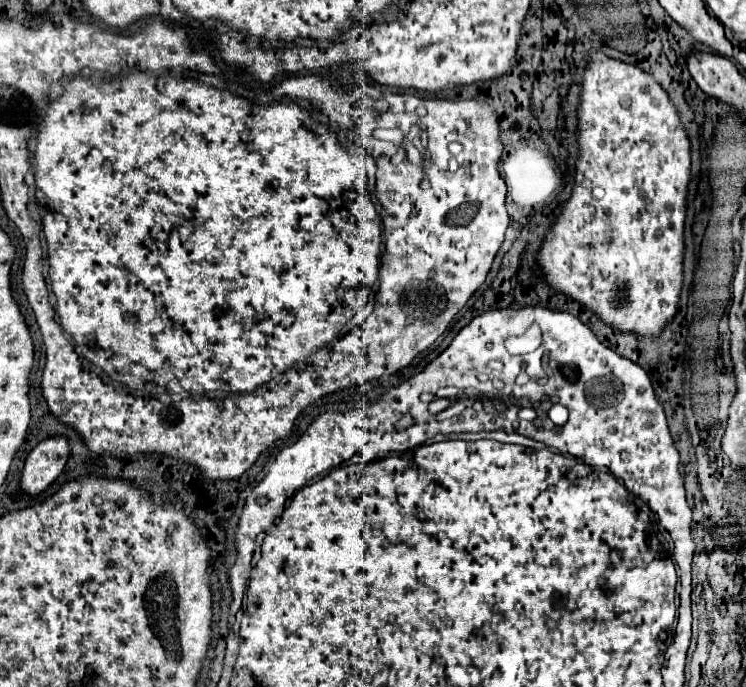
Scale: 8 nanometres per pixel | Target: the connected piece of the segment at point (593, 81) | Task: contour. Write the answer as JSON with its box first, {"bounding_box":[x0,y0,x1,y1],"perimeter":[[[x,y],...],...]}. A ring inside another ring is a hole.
{"bounding_box":[537,51,691,337],"perimeter":[[[591,51],[585,73],[581,79],[581,91],[579,91],[579,107],[577,107],[577,161],[575,161],[575,177],[573,177],[573,193],[563,203],[561,213],[551,223],[549,231],[545,233],[545,239],[541,241],[541,249],[537,253],[537,275],[551,285],[557,293],[563,293],[571,297],[573,301],[579,301],[581,305],[589,307],[605,325],[609,325],[615,331],[621,333],[635,333],[641,337],[659,337],[659,333],[675,319],[679,311],[679,295],[683,287],[683,255],[685,255],[685,211],[687,211],[687,193],[689,193],[689,181],[691,181],[691,141],[687,137],[687,131],[679,119],[679,113],[669,97],[669,93],[653,79],[651,73],[639,69],[637,65],[629,65],[617,59],[607,57],[601,51]],[[595,189],[603,189],[601,197],[595,197]]]}

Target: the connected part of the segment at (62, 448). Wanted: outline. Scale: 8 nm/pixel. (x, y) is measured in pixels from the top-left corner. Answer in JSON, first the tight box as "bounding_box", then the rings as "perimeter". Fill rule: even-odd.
{"bounding_box":[21,437,69,495],"perimeter":[[[63,437],[41,441],[25,459],[21,473],[21,491],[25,495],[39,495],[63,471],[69,457],[69,443]]]}

